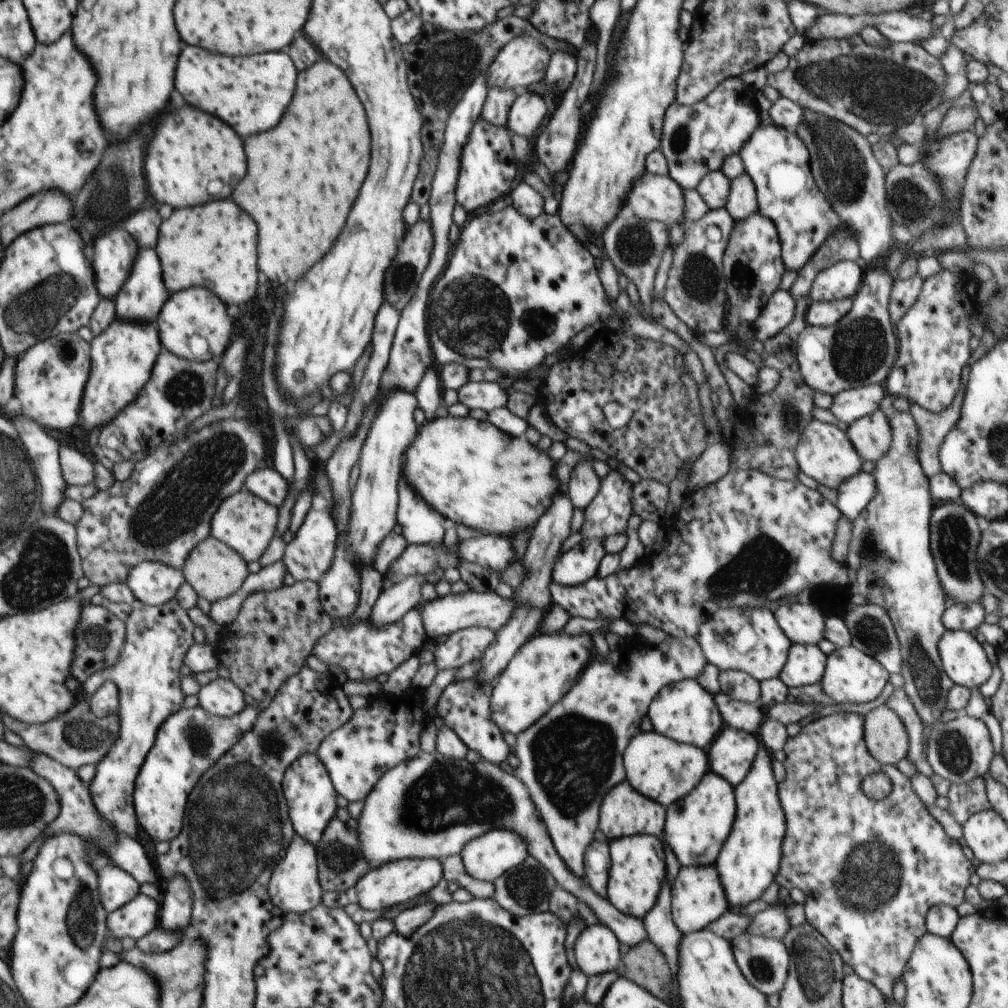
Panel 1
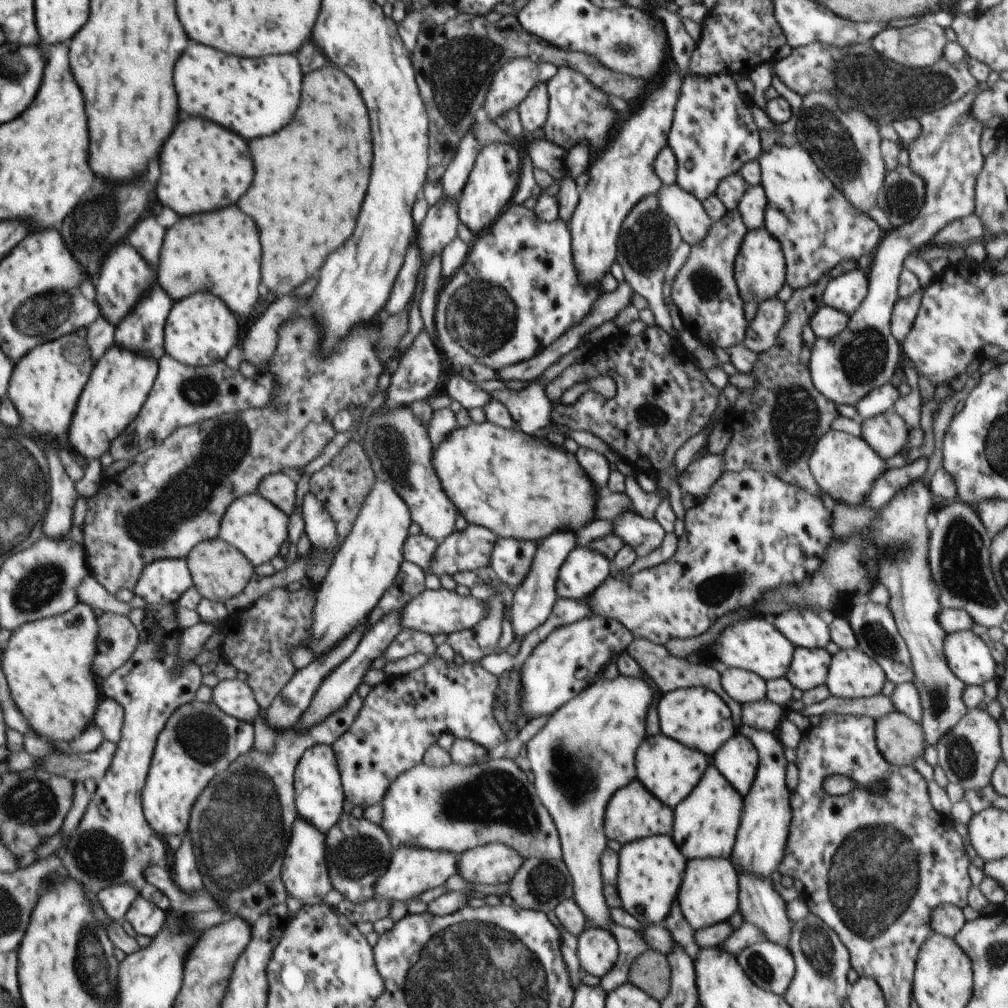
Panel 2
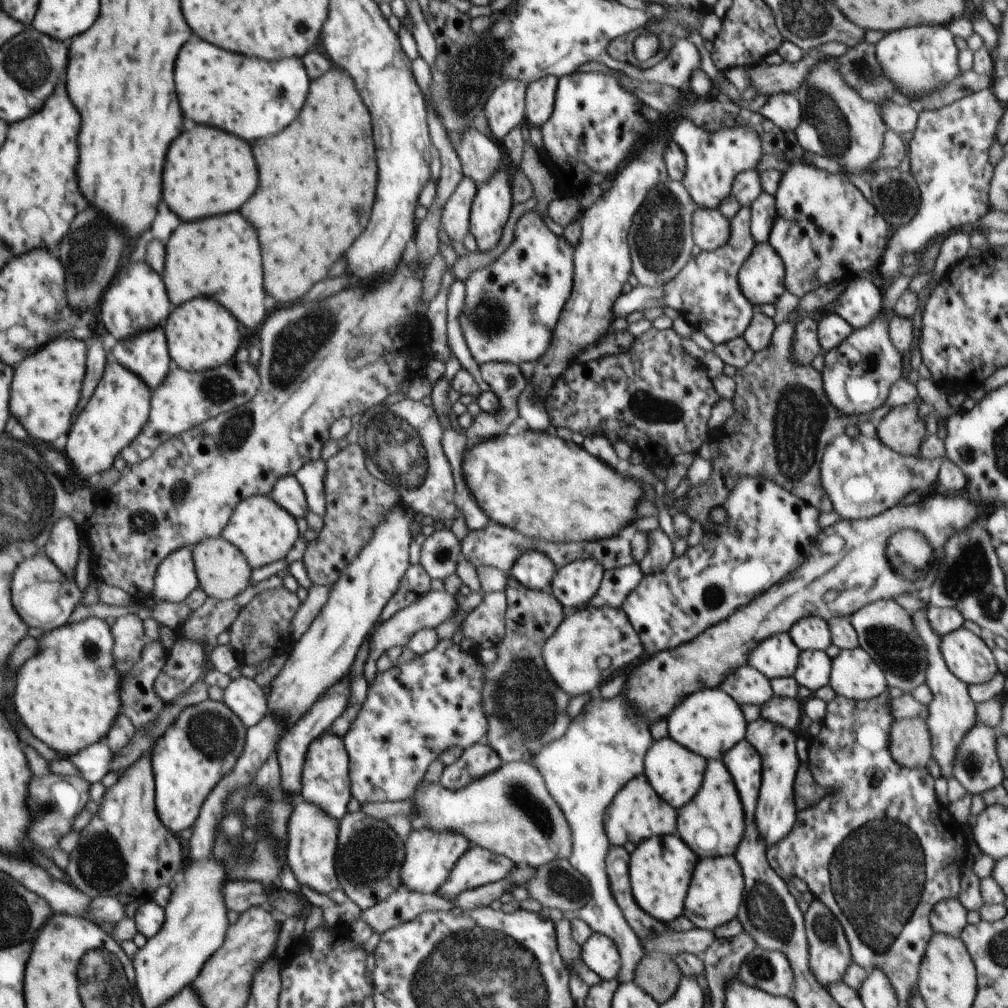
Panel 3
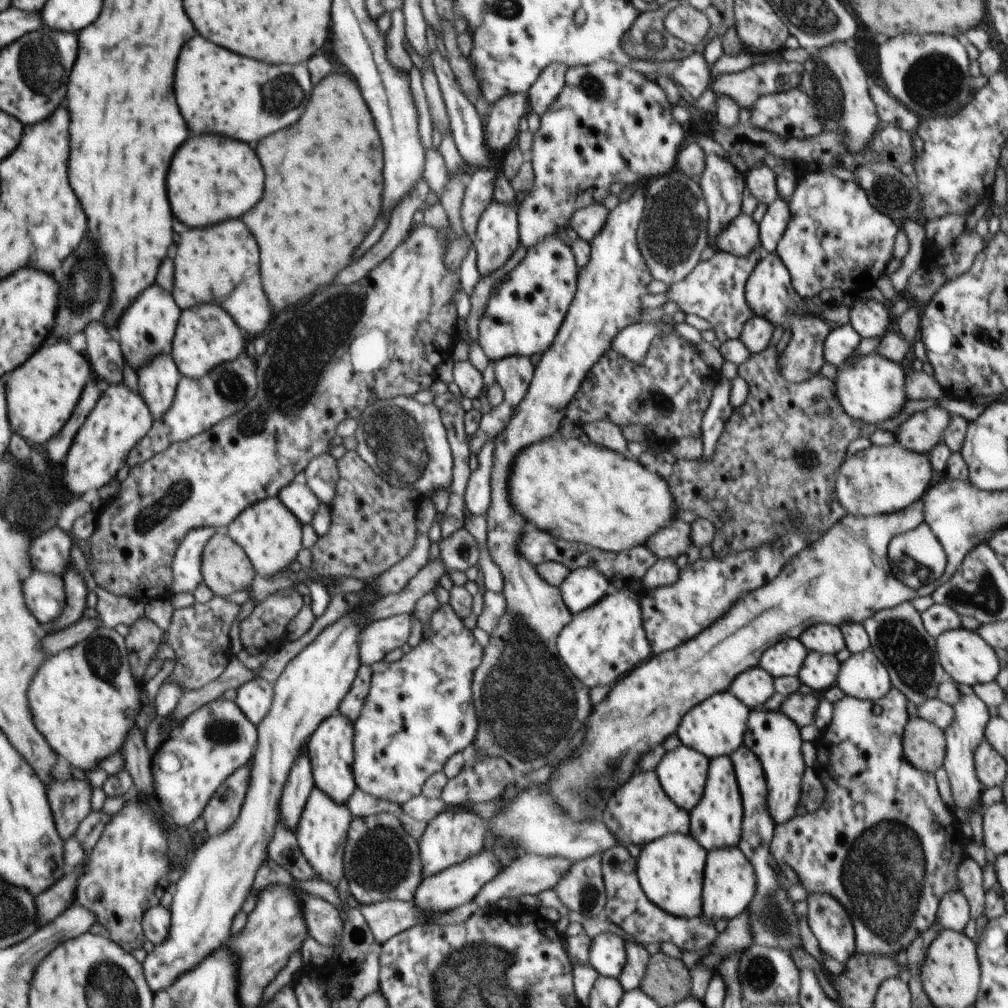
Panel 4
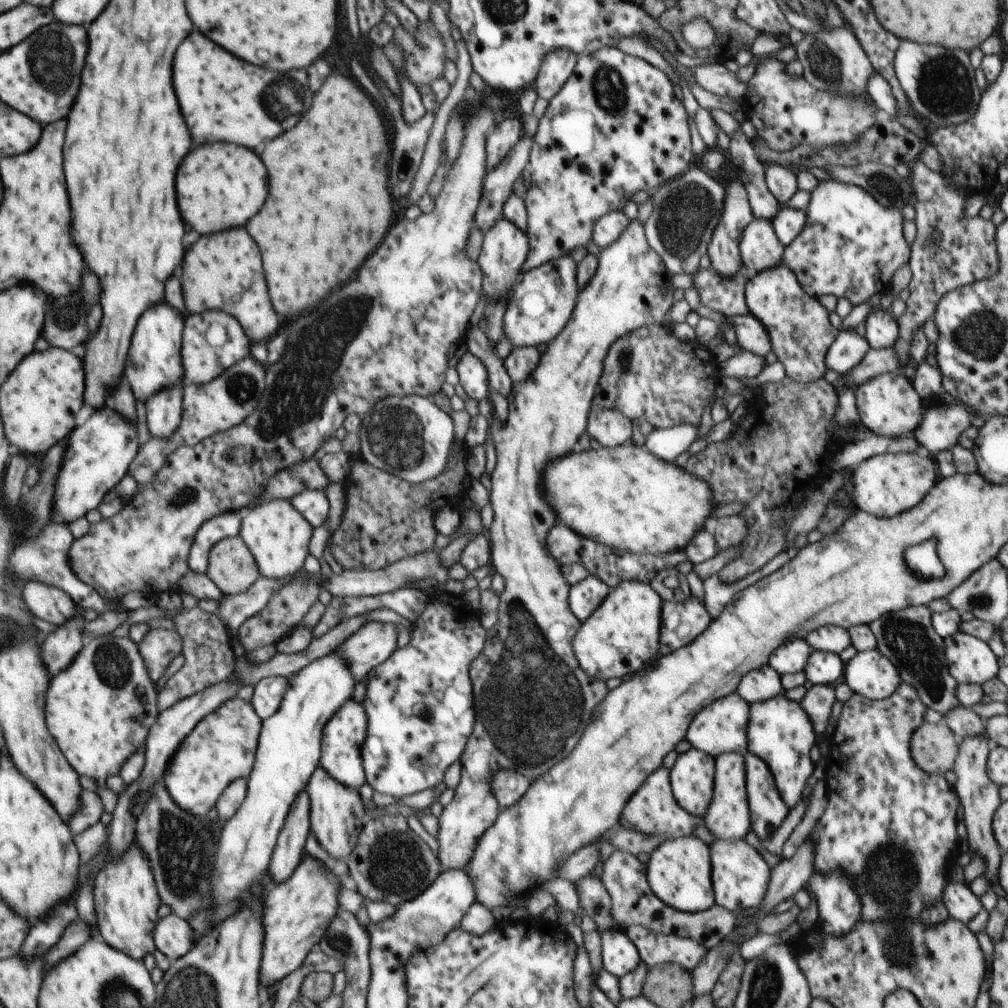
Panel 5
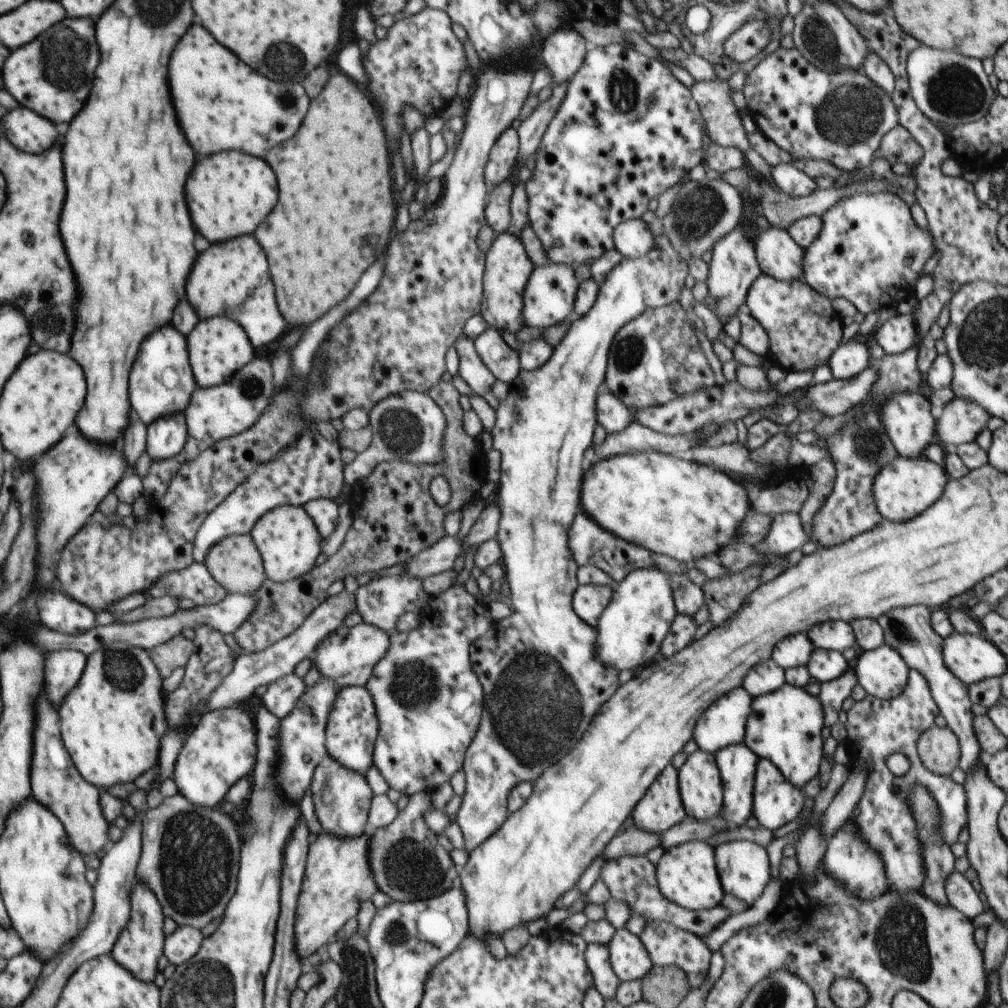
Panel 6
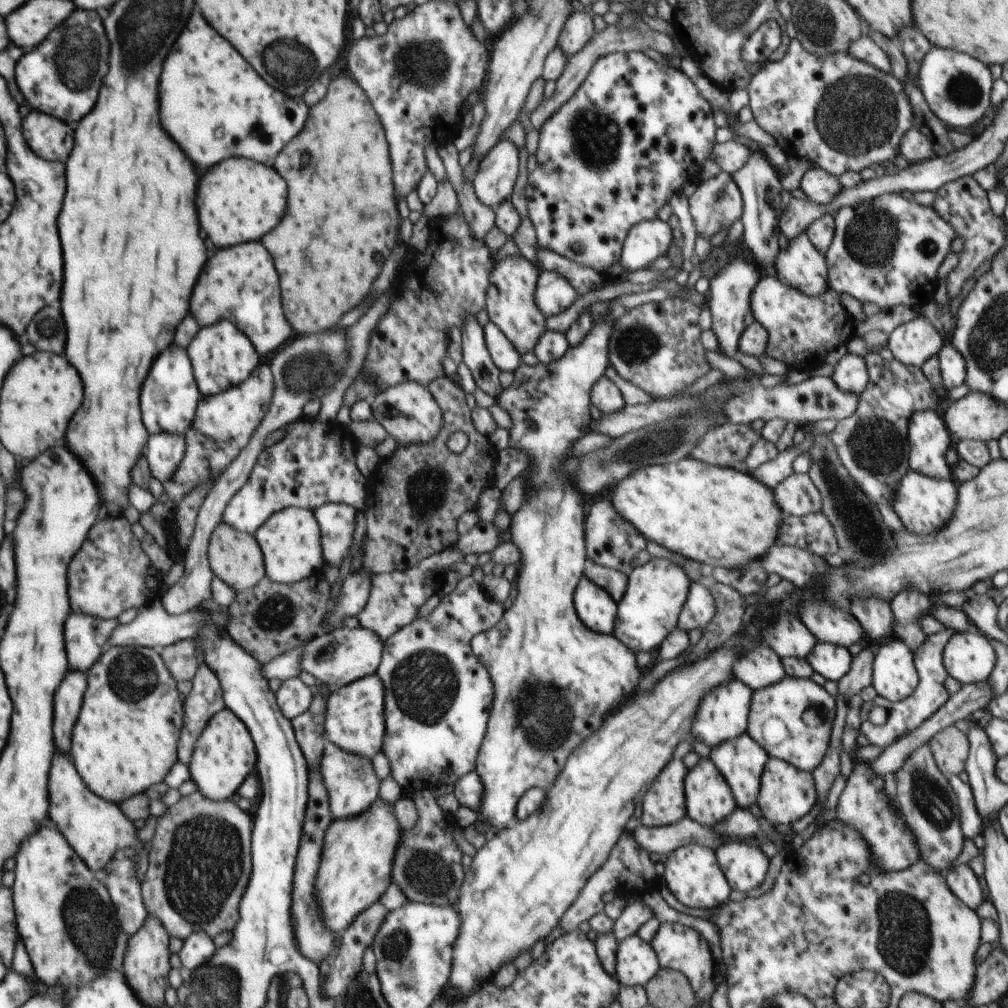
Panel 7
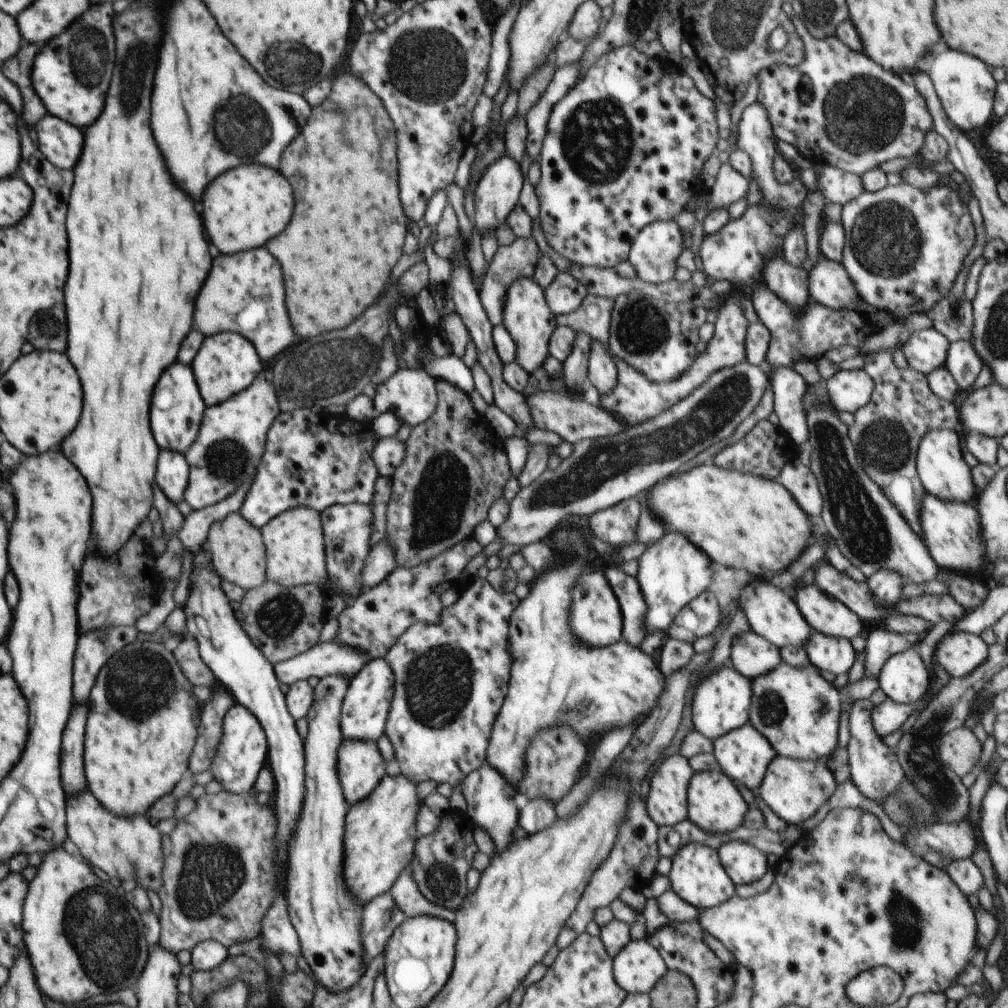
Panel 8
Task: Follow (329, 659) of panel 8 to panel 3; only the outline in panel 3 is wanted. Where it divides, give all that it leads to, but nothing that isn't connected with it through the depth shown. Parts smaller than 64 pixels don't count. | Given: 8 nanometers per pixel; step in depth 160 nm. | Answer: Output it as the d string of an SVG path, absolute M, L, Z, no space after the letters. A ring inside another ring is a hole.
M446 590L442 592L429 591L427 594L420 596L416 602L412 602L410 606L396 612L390 620L377 624L371 631L370 638L370 654L368 654L368 660L364 664L364 678L366 678L366 684L370 686L374 682L374 678L377 676L376 661L380 656L384 655L391 647L402 646L406 647L406 642L414 636L416 632L430 628L430 630L436 630L440 624L444 624L450 616L454 616L458 610L458 602L456 602L456 596L449 594Z

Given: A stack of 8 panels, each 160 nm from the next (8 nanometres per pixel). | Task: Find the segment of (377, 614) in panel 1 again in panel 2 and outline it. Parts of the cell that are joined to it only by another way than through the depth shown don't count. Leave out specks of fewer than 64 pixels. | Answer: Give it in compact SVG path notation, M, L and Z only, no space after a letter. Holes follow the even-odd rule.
M390 613L383 617L382 621L376 623L368 633L364 634L356 650L324 677L322 684L312 697L311 705L299 718L299 726L307 731L326 720L343 706L346 706L349 698L357 692L357 688L360 686L366 672L370 669L373 660L385 654L388 645L398 636L401 630L401 613Z

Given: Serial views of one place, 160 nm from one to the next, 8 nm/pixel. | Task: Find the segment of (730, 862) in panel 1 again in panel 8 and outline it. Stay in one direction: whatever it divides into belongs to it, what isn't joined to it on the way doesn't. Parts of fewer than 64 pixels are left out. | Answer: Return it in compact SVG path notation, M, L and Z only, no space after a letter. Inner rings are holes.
M780 661L770 672L751 680L752 702L749 723L763 734L780 756L795 759L824 760L837 748L841 693L822 677L812 663L797 667Z

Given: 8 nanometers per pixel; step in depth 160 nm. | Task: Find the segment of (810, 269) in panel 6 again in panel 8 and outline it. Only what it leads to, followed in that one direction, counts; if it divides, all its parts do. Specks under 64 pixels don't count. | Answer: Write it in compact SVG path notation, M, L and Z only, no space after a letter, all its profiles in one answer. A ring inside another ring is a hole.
M951 180L947 184L926 190L904 182L887 184L886 188L876 192L865 190L843 205L841 224L846 237L842 264L859 290L862 300L887 311L896 320L931 311L954 286L956 277L963 270L964 258L976 242L974 223L967 202L961 197L959 184Z

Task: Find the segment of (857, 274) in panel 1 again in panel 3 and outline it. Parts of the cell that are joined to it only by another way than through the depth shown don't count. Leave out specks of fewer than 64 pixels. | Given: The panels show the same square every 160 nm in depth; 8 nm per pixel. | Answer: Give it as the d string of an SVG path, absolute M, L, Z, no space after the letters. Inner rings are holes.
M854 279L836 298L834 312L854 330L868 326L883 308L883 289L877 282Z

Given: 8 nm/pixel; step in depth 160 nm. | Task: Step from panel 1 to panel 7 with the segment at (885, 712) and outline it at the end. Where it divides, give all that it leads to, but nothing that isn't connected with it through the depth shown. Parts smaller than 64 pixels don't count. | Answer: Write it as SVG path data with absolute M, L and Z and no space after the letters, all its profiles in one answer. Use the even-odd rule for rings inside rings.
M952 725L937 732L928 744L939 770L945 775L958 775L965 770L970 750L967 734Z

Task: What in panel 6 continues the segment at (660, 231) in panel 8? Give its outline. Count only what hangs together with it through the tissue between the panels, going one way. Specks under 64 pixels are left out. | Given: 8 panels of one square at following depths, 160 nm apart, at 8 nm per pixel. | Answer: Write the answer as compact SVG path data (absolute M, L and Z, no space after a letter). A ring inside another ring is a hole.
M643 219L620 223L613 232L615 249L627 259L646 256L655 246L657 238Z

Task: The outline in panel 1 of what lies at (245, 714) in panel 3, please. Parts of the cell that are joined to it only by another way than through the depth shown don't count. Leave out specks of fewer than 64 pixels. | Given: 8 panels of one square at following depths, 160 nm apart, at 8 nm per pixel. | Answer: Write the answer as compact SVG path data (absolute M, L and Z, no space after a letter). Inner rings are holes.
M223 677L202 685L197 695L199 705L206 712L221 717L234 716L248 706L242 690L232 680Z

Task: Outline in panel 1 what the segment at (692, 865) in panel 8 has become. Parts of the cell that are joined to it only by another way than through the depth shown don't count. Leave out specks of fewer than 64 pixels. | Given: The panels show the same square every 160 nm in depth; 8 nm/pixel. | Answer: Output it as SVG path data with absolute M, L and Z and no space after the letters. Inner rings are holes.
M634 835L608 842L611 867L607 898L620 912L643 919L655 907L666 879L666 861L662 840L654 835Z

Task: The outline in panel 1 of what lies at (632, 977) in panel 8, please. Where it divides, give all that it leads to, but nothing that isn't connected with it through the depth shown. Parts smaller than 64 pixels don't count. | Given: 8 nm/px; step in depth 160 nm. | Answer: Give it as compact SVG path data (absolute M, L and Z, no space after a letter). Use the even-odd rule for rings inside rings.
M600 923L586 925L574 944L576 964L588 977L621 966L623 950L616 935Z

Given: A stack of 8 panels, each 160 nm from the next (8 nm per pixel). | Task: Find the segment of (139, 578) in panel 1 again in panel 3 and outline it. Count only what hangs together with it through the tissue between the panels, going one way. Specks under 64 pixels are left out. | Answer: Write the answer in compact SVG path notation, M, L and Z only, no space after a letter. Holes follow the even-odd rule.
M180 548L159 565L155 575L155 587L150 598L168 603L182 603L199 588L191 548Z

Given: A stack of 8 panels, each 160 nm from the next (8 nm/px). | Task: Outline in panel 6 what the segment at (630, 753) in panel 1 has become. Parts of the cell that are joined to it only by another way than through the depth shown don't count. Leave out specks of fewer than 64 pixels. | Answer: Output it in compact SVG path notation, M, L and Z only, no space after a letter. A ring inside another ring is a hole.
M698 749L679 768L679 789L688 816L708 820L723 807L723 780L715 755Z

